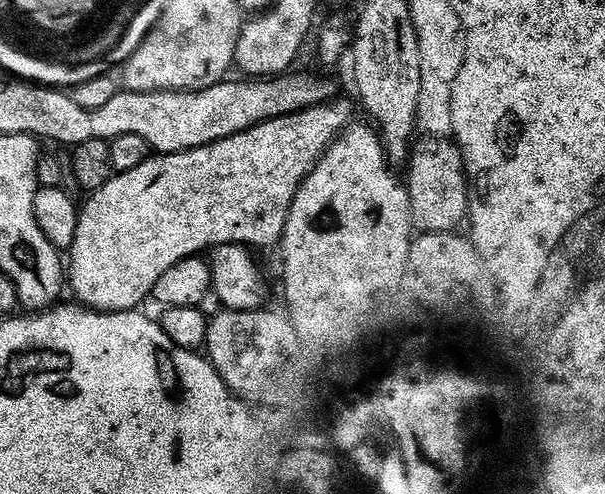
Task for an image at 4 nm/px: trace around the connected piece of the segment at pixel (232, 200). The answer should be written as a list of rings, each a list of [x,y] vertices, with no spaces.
[[[335,97],[325,103],[318,103],[315,107],[306,107],[302,111],[293,111],[287,115],[277,115],[266,119],[263,123],[252,125],[243,131],[237,131],[235,135],[229,135],[223,139],[217,139],[211,143],[205,143],[199,147],[193,147],[187,151],[167,151],[165,153],[151,154],[149,159],[140,161],[136,169],[120,171],[110,176],[104,185],[89,192],[85,196],[86,204],[81,204],[78,213],[78,224],[76,225],[76,237],[68,249],[68,291],[81,306],[90,307],[93,311],[129,311],[139,306],[138,302],[149,296],[152,285],[164,269],[172,269],[176,261],[180,261],[189,255],[209,252],[211,247],[221,243],[240,243],[251,249],[258,247],[270,247],[282,238],[284,221],[288,217],[288,209],[292,205],[292,197],[300,185],[300,181],[314,167],[314,162],[322,156],[323,151],[339,131],[351,122],[350,103],[341,97]]]

